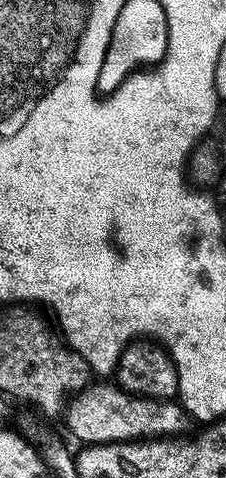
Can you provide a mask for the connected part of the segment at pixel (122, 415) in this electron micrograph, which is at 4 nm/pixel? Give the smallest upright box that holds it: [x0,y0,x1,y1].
[65,385,193,446]

